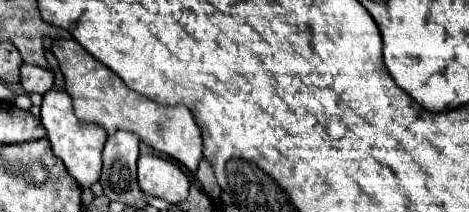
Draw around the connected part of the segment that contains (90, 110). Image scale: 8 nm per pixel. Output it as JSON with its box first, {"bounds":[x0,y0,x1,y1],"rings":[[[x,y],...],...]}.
{"bounds":[53,39,203,173],"rings":[[[75,39],[55,41],[53,55],[57,57],[59,67],[63,71],[65,91],[73,99],[75,115],[83,123],[101,125],[107,131],[107,135],[113,135],[119,129],[131,131],[139,135],[139,139],[149,147],[153,147],[155,151],[185,165],[191,173],[197,171],[199,161],[203,159],[203,141],[201,141],[201,131],[191,111],[185,105],[177,105],[177,107],[157,105],[145,95],[129,89],[121,81],[121,77],[117,77],[109,67],[105,67],[95,57],[91,57]]]}

